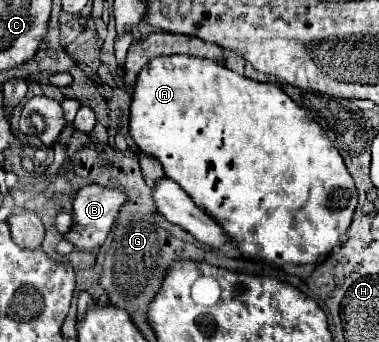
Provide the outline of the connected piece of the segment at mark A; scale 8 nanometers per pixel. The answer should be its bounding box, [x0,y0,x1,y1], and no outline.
[129,54,357,264]

